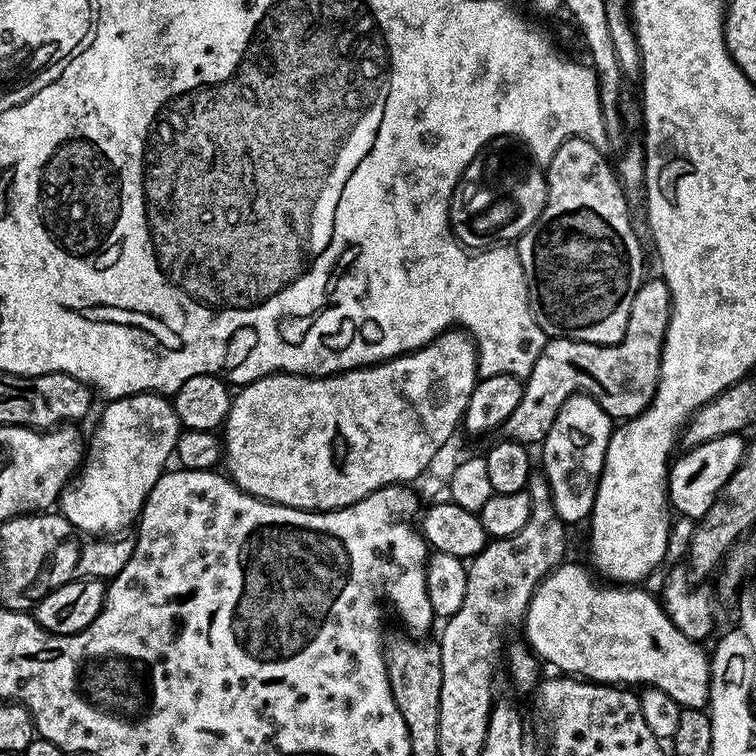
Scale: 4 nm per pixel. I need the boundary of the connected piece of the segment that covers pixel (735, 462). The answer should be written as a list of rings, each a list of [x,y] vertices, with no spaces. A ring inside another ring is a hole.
[[[740,434],[719,436],[710,442],[702,442],[697,448],[687,449],[683,453],[685,456],[677,455],[668,473],[668,498],[671,507],[675,511],[677,508],[682,515],[689,516],[689,521],[701,520],[706,514],[706,510],[710,510],[710,506],[716,501],[716,495],[722,490],[722,486],[726,486],[726,482],[734,474],[736,467],[744,461],[744,449],[746,447],[744,438]]]

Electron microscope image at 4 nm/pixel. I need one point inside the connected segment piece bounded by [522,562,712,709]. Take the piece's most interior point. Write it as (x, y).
(608, 634)

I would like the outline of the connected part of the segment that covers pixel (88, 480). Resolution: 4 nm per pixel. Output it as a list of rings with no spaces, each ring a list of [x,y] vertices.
[[[141,392],[138,396],[107,401],[103,406],[104,413],[92,432],[92,440],[90,436],[87,441],[83,465],[61,490],[58,501],[60,515],[65,516],[77,532],[91,534],[96,538],[119,534],[137,523],[154,482],[158,482],[158,478],[169,467],[168,459],[173,459],[176,440],[182,431],[173,401],[160,394]]]

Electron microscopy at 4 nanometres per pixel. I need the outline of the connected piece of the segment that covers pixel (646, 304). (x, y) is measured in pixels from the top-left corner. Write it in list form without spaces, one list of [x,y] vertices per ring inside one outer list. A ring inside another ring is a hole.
[[[662,278],[645,279],[634,294],[626,334],[617,344],[591,344],[581,340],[552,338],[539,349],[536,361],[523,381],[522,402],[502,425],[503,439],[525,446],[543,445],[546,434],[566,398],[587,393],[613,421],[623,422],[645,412],[656,393],[660,355],[672,313],[672,291]]]

